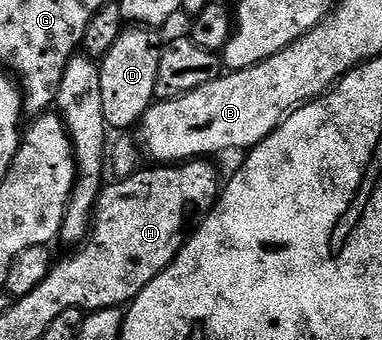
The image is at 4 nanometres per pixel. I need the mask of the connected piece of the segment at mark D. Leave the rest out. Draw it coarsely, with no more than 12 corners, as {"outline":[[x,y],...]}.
{"outline":[[126,27],[99,61],[110,129],[140,125],[155,102],[161,48]]}

